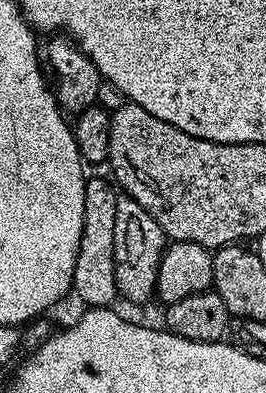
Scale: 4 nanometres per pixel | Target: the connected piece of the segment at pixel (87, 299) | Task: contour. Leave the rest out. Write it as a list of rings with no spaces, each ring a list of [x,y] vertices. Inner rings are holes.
[[[91,175],[87,177],[85,187],[83,234],[77,251],[71,287],[74,296],[79,296],[87,307],[111,307],[119,297],[113,255],[113,222],[117,219],[117,203],[120,198],[117,196],[116,186],[110,180],[107,181]]]

